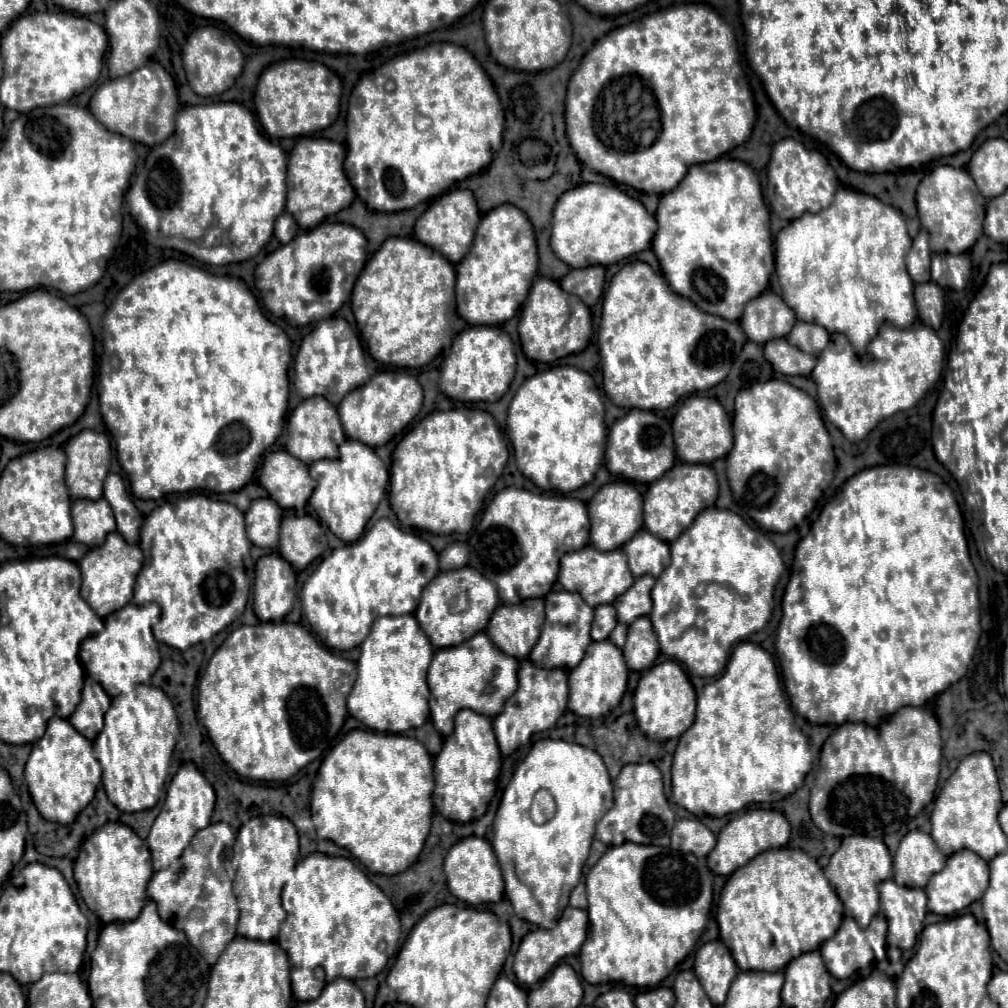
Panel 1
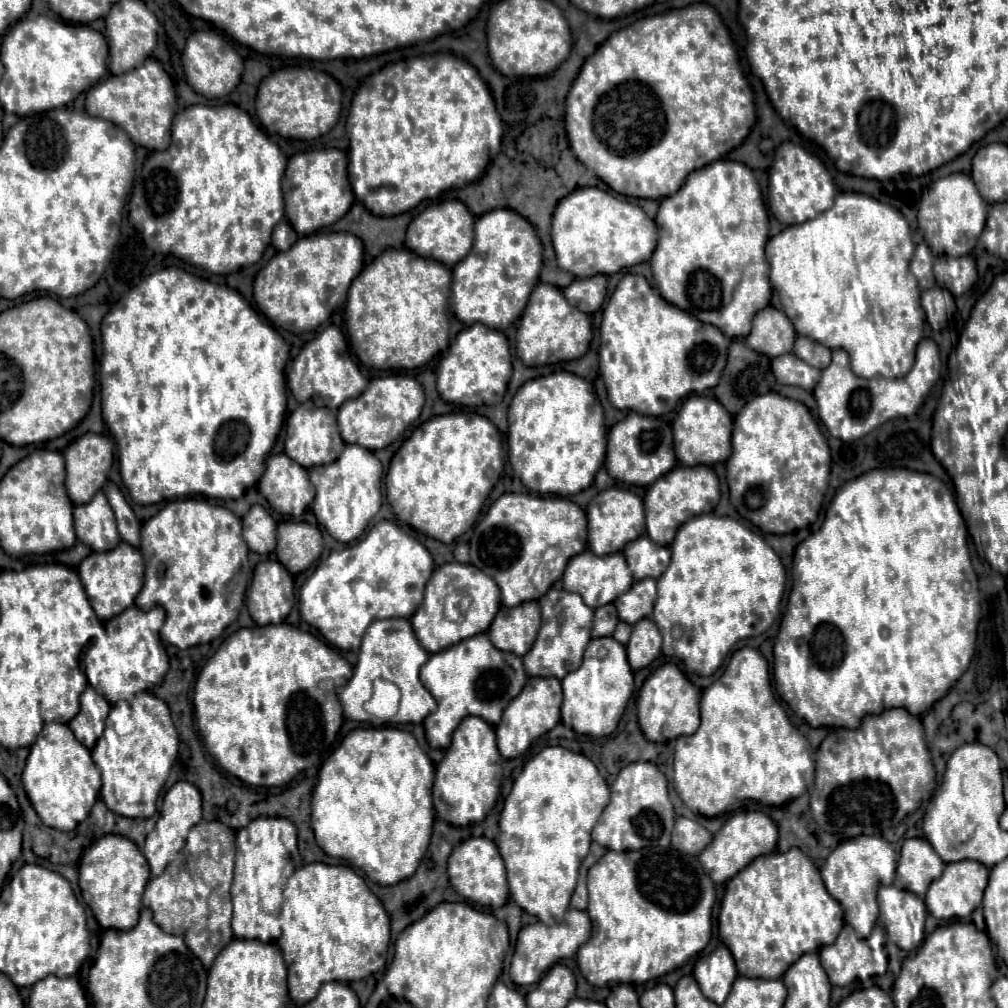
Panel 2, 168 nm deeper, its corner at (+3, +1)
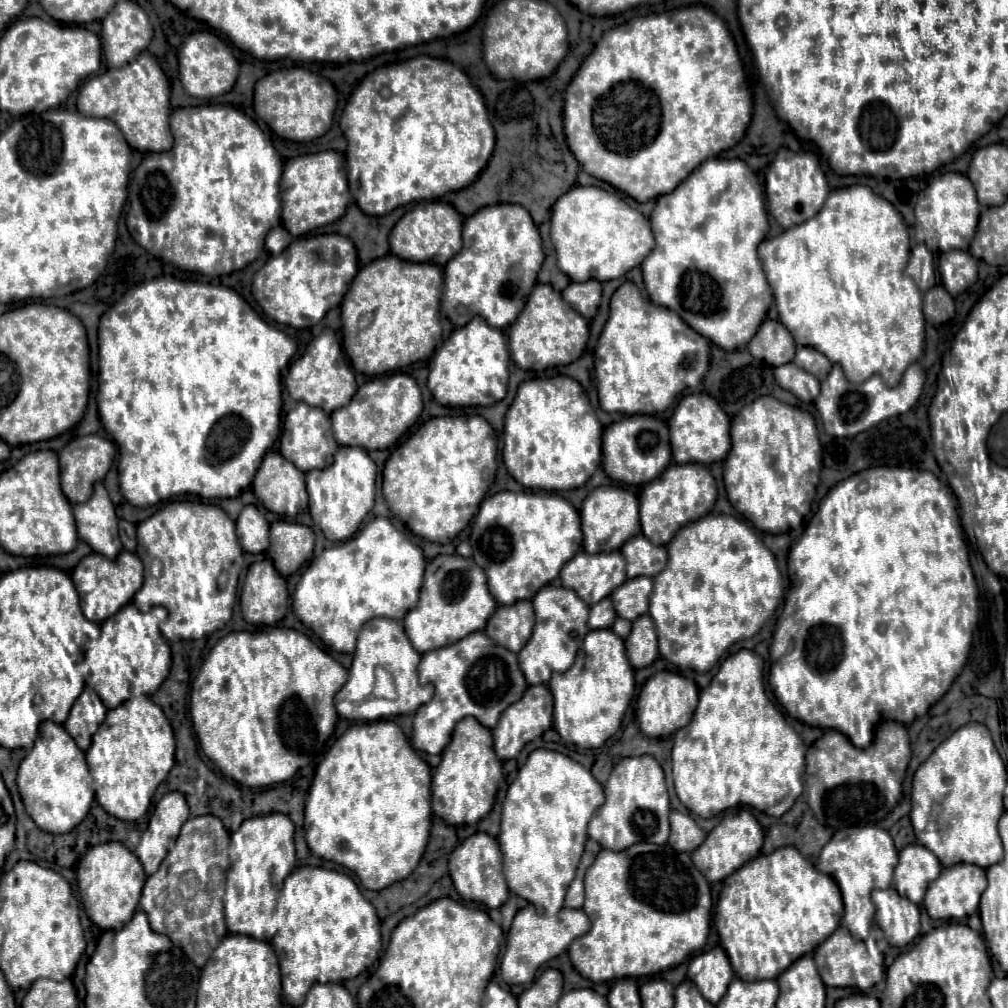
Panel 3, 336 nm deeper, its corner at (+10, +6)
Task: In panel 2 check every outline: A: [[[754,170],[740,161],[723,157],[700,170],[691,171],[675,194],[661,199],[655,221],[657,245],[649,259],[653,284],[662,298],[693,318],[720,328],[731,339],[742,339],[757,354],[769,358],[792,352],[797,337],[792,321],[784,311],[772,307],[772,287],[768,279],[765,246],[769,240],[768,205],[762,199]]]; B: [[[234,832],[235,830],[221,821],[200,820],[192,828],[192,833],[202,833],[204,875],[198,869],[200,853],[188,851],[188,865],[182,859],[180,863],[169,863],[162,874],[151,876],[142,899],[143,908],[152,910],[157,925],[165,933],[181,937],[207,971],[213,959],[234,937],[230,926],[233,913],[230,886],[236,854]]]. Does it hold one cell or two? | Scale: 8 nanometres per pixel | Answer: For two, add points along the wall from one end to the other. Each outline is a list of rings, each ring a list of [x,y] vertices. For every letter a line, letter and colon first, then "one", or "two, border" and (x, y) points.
A: two, border (769, 303), (753, 316), (750, 330), (742, 339)
B: one

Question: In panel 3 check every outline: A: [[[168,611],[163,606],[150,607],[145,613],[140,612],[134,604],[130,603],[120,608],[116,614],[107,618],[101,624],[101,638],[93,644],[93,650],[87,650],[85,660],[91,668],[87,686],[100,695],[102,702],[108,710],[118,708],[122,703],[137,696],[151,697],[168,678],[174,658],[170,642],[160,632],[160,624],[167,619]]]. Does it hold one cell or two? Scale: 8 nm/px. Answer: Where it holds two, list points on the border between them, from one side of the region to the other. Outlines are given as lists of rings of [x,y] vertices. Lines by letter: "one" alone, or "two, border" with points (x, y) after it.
A: one

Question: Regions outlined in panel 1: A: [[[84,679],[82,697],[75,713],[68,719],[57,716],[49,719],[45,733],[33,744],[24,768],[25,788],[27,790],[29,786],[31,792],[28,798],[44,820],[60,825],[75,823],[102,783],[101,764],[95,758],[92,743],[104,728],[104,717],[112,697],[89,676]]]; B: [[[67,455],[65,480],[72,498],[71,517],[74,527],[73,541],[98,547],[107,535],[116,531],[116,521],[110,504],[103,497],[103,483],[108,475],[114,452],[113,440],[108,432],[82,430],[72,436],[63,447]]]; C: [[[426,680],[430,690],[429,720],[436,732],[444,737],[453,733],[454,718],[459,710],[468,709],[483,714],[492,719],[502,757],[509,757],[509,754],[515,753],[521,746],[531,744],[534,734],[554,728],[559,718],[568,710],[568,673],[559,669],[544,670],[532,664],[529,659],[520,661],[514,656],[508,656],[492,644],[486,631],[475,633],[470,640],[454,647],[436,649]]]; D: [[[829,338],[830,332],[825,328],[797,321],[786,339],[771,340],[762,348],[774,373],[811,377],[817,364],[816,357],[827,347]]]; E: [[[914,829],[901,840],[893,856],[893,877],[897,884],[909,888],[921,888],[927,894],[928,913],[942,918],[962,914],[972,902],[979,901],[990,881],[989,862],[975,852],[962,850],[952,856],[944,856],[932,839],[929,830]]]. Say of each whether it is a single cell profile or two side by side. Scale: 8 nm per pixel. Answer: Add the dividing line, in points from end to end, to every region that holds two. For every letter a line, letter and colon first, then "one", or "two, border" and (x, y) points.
A: two, border (68, 718), (68, 722), (74, 729), (91, 743)
B: two, border (102, 497), (97, 499), (75, 498), (73, 500)
C: two, border (520, 661), (516, 690), (492, 719)
D: two, border (786, 338), (792, 345), (815, 357)
E: two, border (948, 856), (943, 867), (927, 881), (924, 889)

